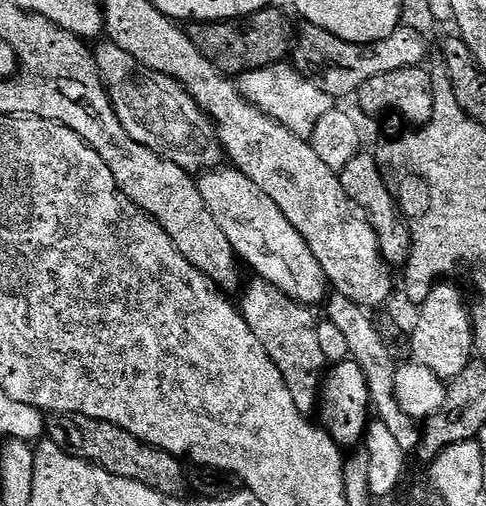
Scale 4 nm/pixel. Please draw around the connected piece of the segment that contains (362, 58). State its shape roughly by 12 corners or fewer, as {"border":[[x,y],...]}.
{"border":[[303,24],[293,65],[330,98],[428,61],[428,39],[400,25],[360,44]]}

